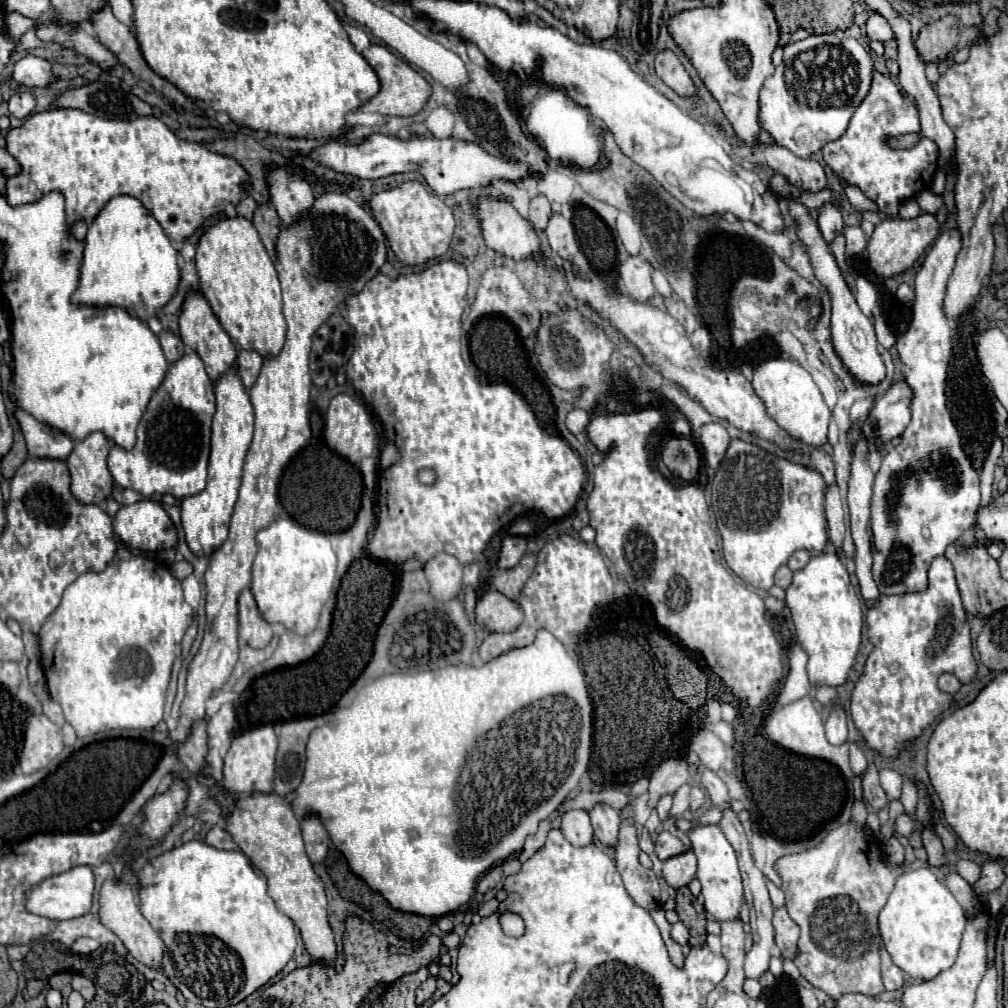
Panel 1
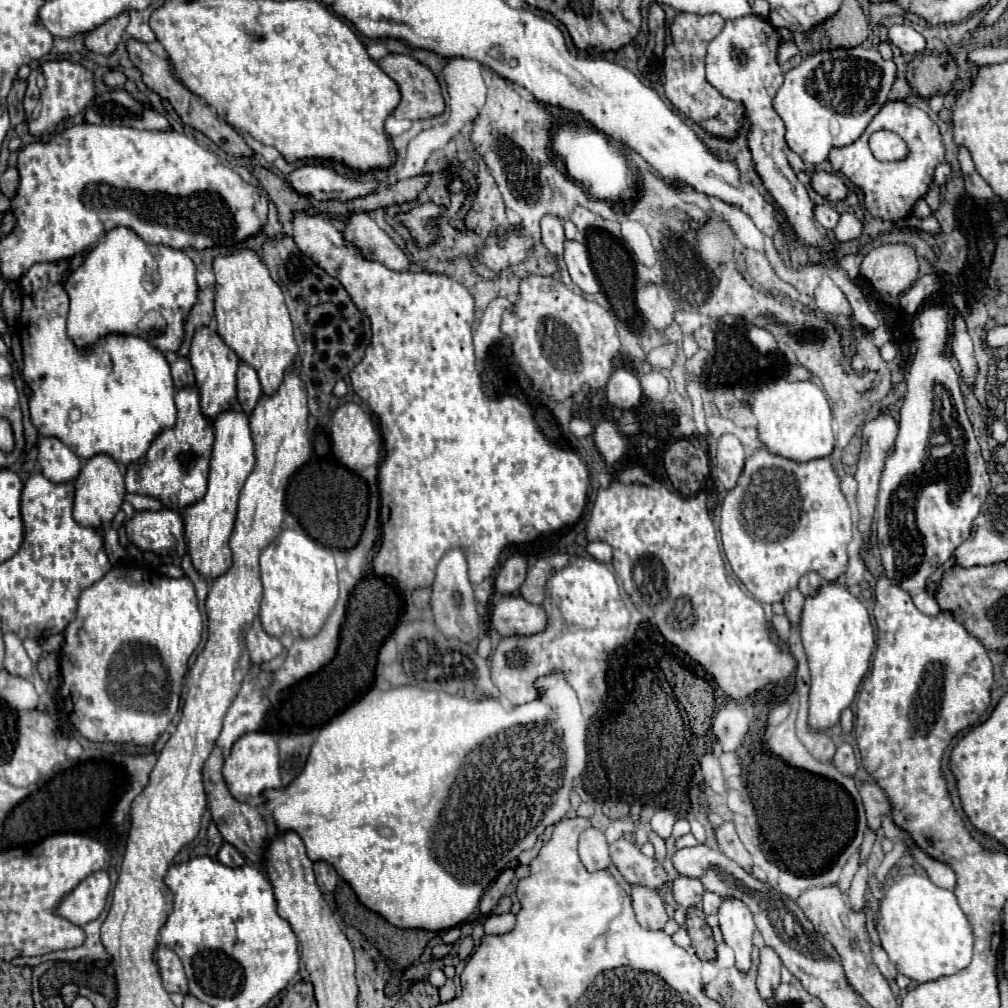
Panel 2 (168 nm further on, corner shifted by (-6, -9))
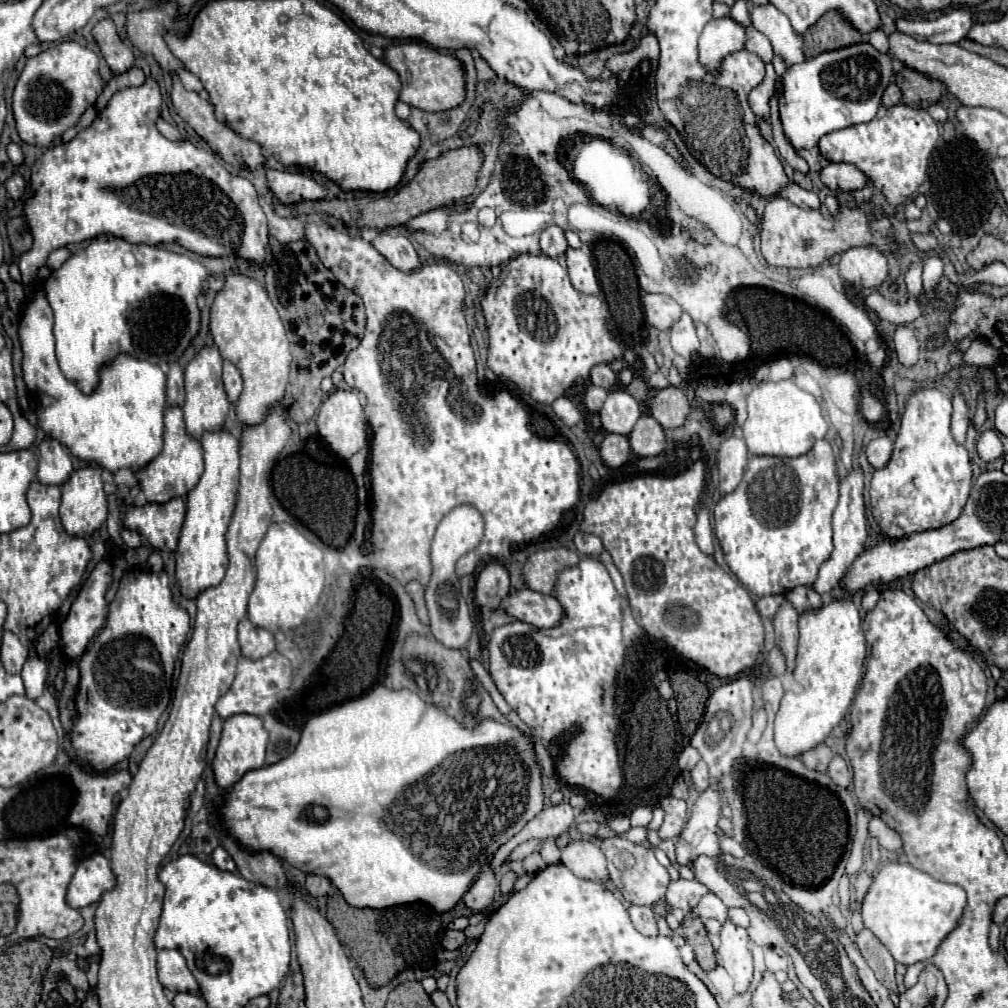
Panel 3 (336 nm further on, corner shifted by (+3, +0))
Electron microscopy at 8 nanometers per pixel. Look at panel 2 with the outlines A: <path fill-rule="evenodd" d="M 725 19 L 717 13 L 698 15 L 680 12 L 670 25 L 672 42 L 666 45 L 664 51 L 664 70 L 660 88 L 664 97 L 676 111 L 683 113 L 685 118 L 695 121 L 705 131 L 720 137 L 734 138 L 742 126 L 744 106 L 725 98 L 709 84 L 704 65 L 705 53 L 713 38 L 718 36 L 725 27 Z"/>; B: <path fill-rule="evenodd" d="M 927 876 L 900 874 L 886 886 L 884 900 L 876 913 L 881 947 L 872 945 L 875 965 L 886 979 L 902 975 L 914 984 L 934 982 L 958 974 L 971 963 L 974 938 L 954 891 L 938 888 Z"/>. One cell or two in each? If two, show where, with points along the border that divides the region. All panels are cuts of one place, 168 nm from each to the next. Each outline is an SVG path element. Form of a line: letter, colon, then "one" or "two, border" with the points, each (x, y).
A: one
B: two, border (881, 946), (889, 960), (898, 974)

